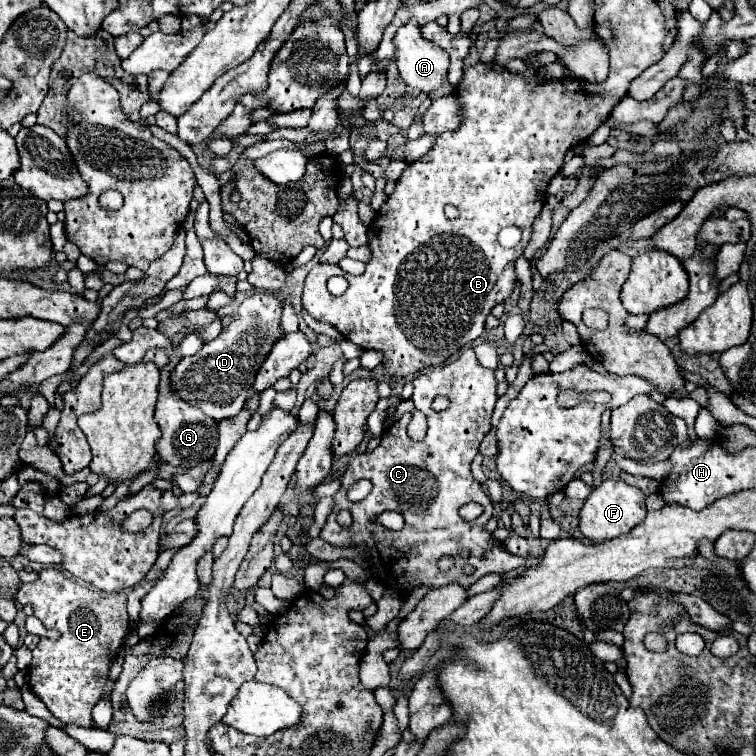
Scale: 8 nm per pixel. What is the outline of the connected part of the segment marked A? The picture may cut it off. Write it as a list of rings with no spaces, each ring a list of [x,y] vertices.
[[[410,18],[404,26],[398,28],[398,32],[394,34],[394,44],[396,44],[396,66],[400,70],[400,76],[402,80],[412,86],[412,88],[418,88],[422,92],[432,92],[436,90],[444,80],[446,80],[446,74],[448,74],[448,54],[438,48],[438,44],[432,44],[430,40],[426,40],[422,36],[422,30],[420,30],[420,24]]]

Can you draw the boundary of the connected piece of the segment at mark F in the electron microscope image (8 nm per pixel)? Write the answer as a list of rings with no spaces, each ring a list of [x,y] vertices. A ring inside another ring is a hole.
[[[608,476],[590,492],[580,508],[580,530],[596,544],[630,532],[634,524],[642,522],[642,516],[646,516],[646,494],[632,484],[626,484],[620,476]]]

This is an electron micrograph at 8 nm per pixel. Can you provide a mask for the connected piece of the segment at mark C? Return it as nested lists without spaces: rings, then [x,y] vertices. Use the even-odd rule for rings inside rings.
[[[466,348],[458,360],[416,376],[412,384],[414,408],[420,410],[428,420],[426,438],[422,442],[414,442],[406,434],[406,426],[412,418],[412,412],[406,412],[400,420],[392,422],[384,430],[378,448],[374,448],[370,454],[354,456],[348,462],[344,476],[340,478],[342,488],[334,494],[334,508],[320,532],[320,538],[334,546],[356,544],[368,548],[374,566],[372,570],[376,572],[378,580],[386,588],[392,588],[400,594],[410,594],[412,588],[420,584],[438,588],[452,580],[468,588],[488,572],[508,574],[514,568],[524,566],[524,558],[508,554],[504,546],[498,550],[494,538],[484,532],[484,524],[492,516],[492,500],[484,494],[482,486],[472,478],[470,472],[470,464],[478,454],[478,446],[492,428],[490,418],[498,400],[494,370],[484,368],[478,362],[474,350]],[[436,396],[448,396],[450,408],[436,412],[432,408]],[[360,478],[368,478],[374,488],[364,500],[348,502],[346,492]],[[468,502],[478,502],[484,508],[482,516],[474,522],[464,522],[458,516],[458,508]],[[340,510],[348,510],[352,514],[350,528],[344,528],[336,522]],[[386,510],[394,510],[404,516],[406,526],[400,532],[388,530],[376,522],[376,516]],[[460,548],[468,548],[470,556],[460,558]],[[442,556],[452,556],[456,560],[456,564],[446,572],[438,568],[438,560]],[[466,566],[474,566],[474,574],[466,574]]]

